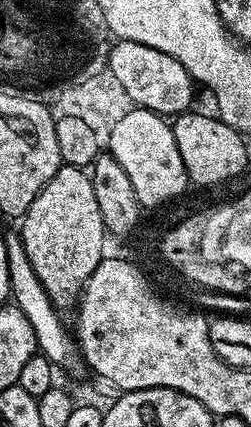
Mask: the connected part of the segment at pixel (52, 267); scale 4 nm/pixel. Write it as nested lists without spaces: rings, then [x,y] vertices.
[[[62,165],[47,181],[47,185],[31,201],[31,209],[20,220],[19,234],[23,249],[27,249],[27,261],[31,261],[31,269],[35,269],[35,277],[43,285],[43,289],[51,297],[53,306],[58,309],[72,308],[81,298],[81,291],[87,285],[91,273],[106,258],[105,239],[107,232],[103,225],[103,213],[99,213],[99,205],[95,201],[95,189],[90,172],[84,167],[67,167]]]

